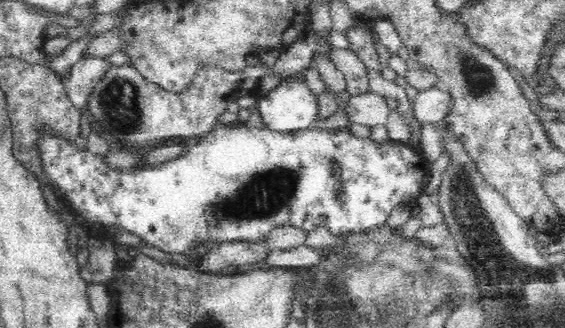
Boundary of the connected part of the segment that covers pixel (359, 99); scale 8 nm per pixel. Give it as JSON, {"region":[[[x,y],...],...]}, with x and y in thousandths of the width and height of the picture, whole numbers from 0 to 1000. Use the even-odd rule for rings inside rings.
{"region":[[[655,277],[641,290],[619,293],[612,335],[618,375],[637,375],[653,390],[683,384],[692,338],[673,287]]]}

